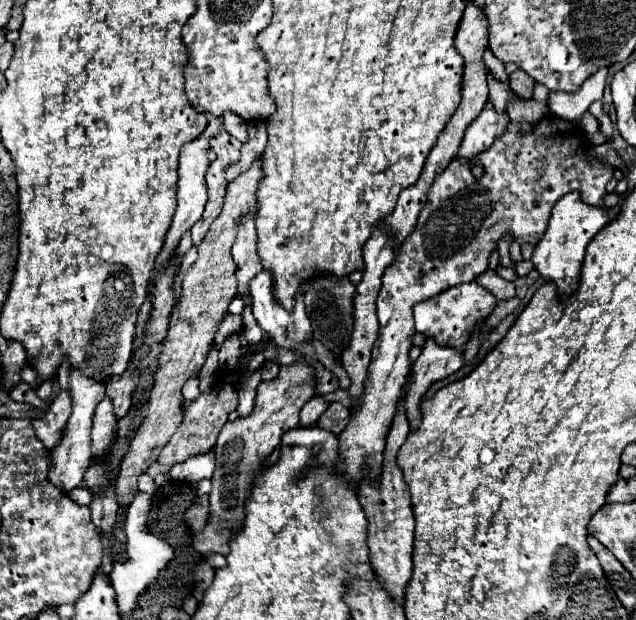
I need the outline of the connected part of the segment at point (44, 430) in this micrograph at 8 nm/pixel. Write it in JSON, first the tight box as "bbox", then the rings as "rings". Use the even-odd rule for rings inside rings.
{"bbox":[32,382,70,450],"rings":[[[54,382],[54,390],[58,396],[54,398],[50,410],[42,412],[42,418],[32,420],[32,426],[36,430],[36,436],[42,440],[42,444],[50,450],[54,444],[58,444],[58,436],[62,436],[62,428],[66,428],[66,420],[70,418],[70,394],[60,390],[58,382]]]}

